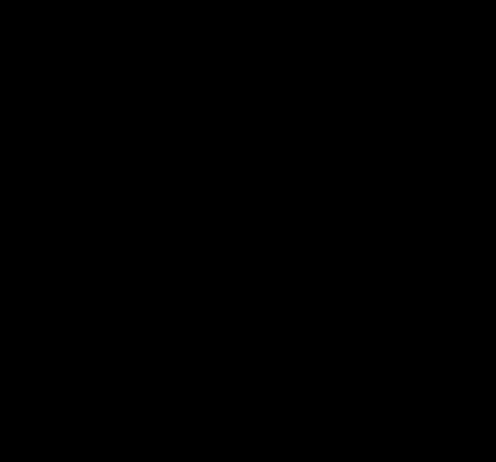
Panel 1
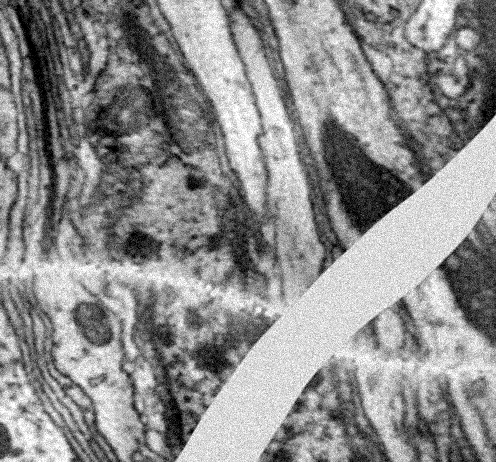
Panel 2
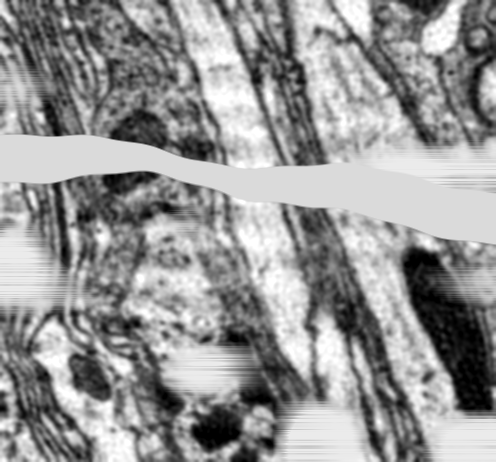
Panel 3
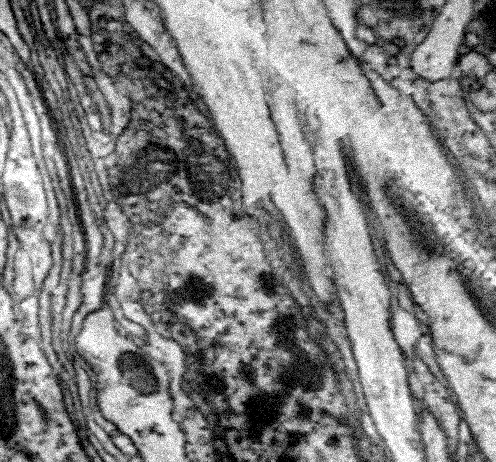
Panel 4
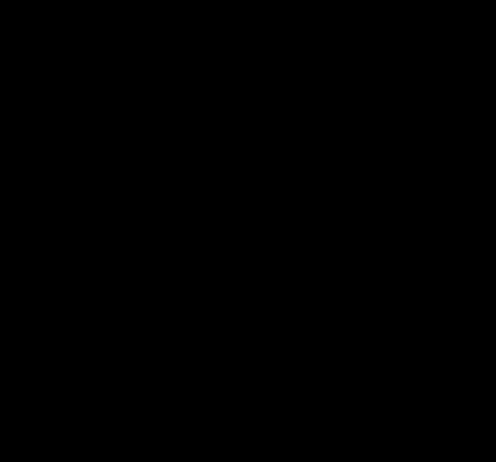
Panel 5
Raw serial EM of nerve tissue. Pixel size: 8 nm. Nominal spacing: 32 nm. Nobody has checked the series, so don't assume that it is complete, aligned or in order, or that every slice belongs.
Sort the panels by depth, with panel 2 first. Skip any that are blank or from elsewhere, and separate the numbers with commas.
2, 4, 3

